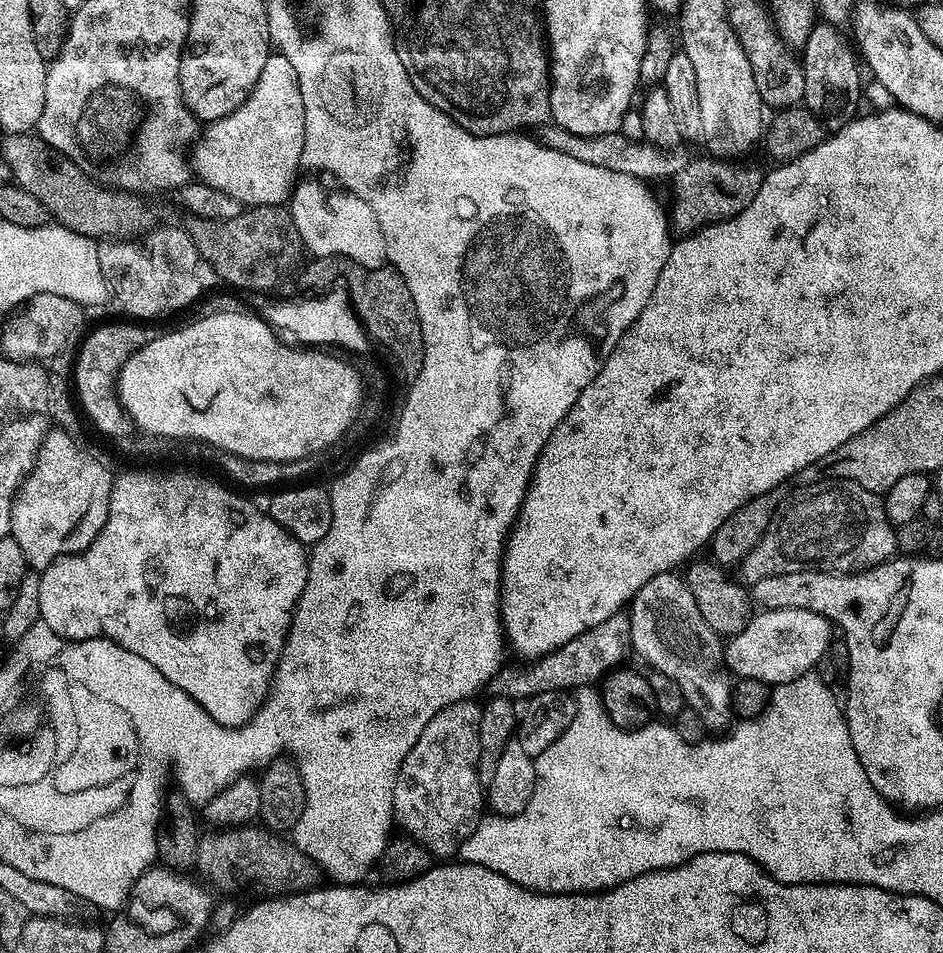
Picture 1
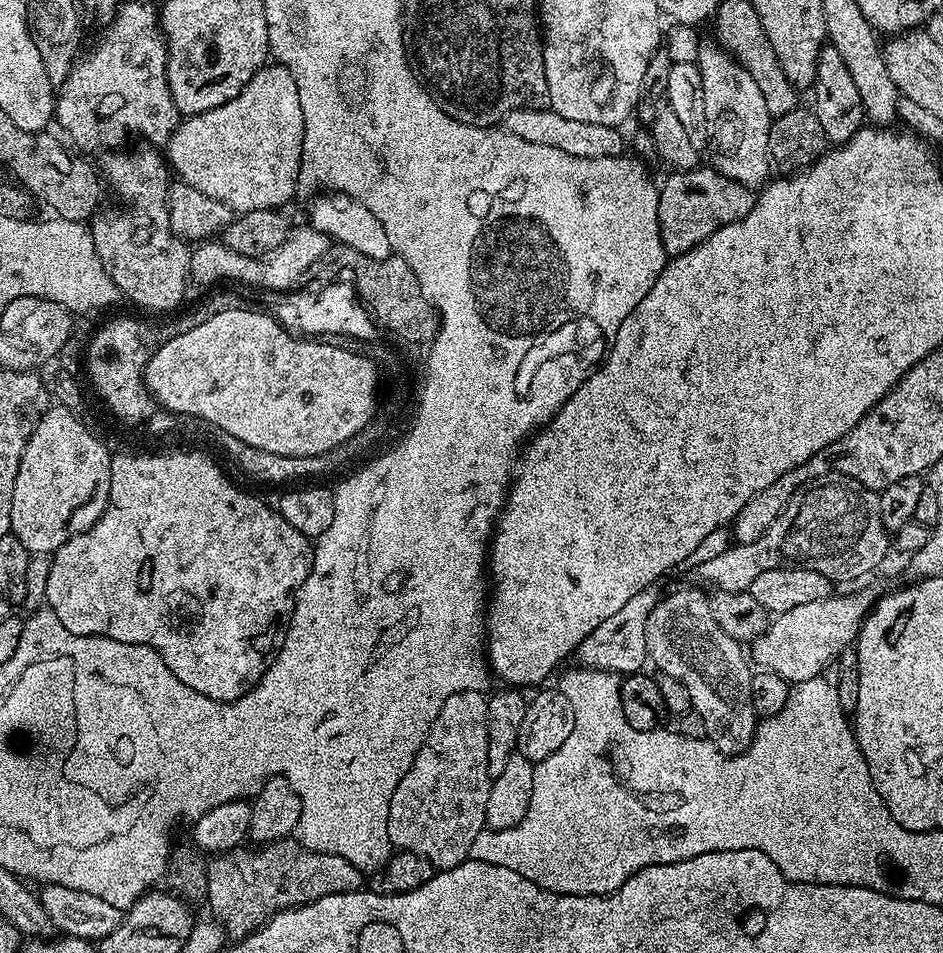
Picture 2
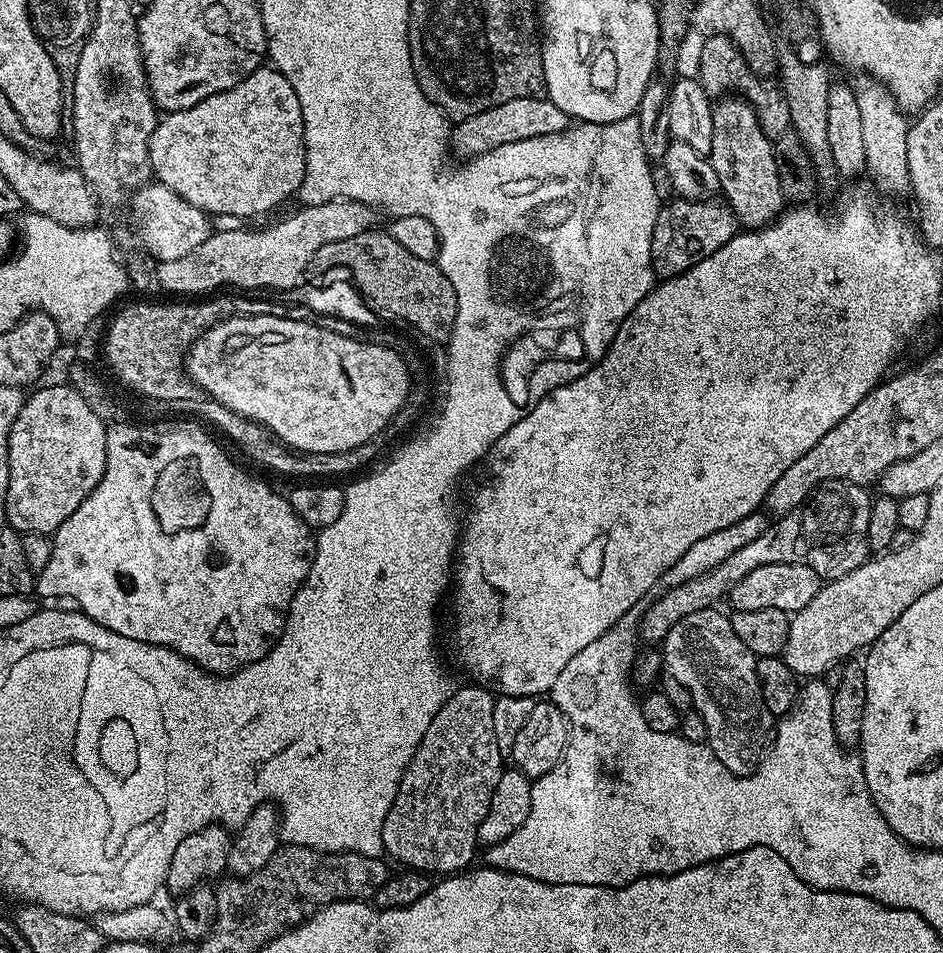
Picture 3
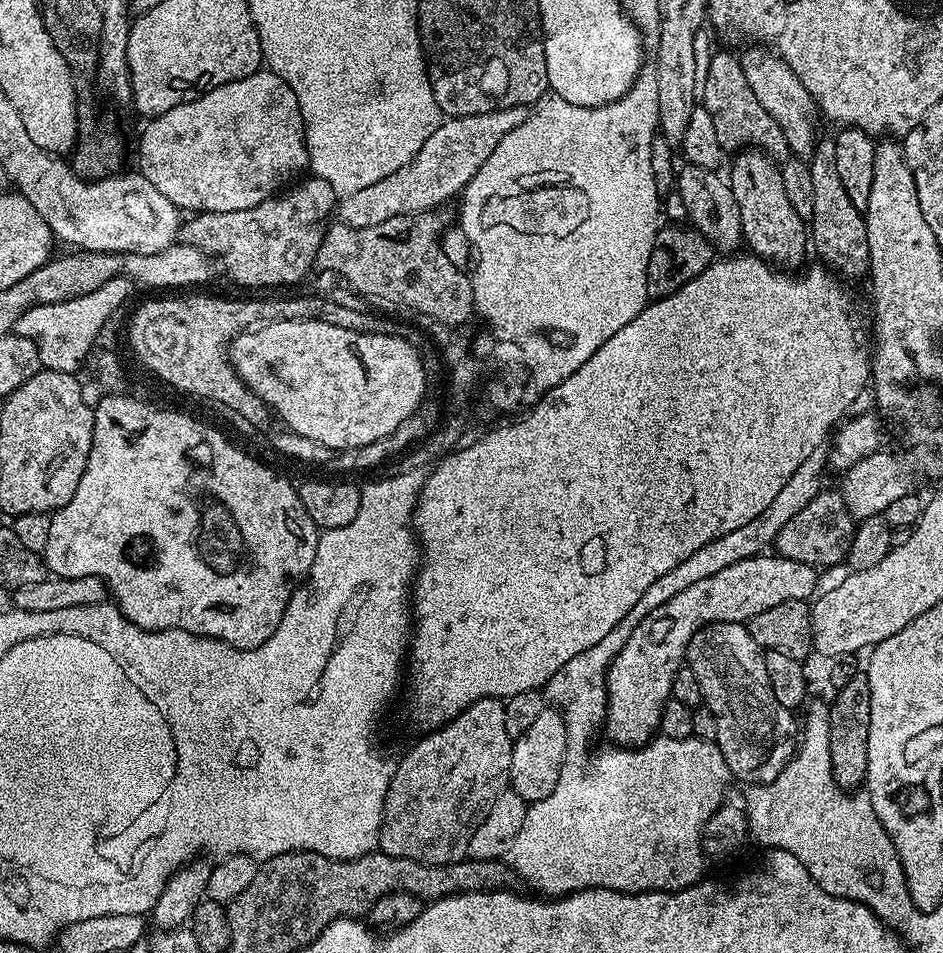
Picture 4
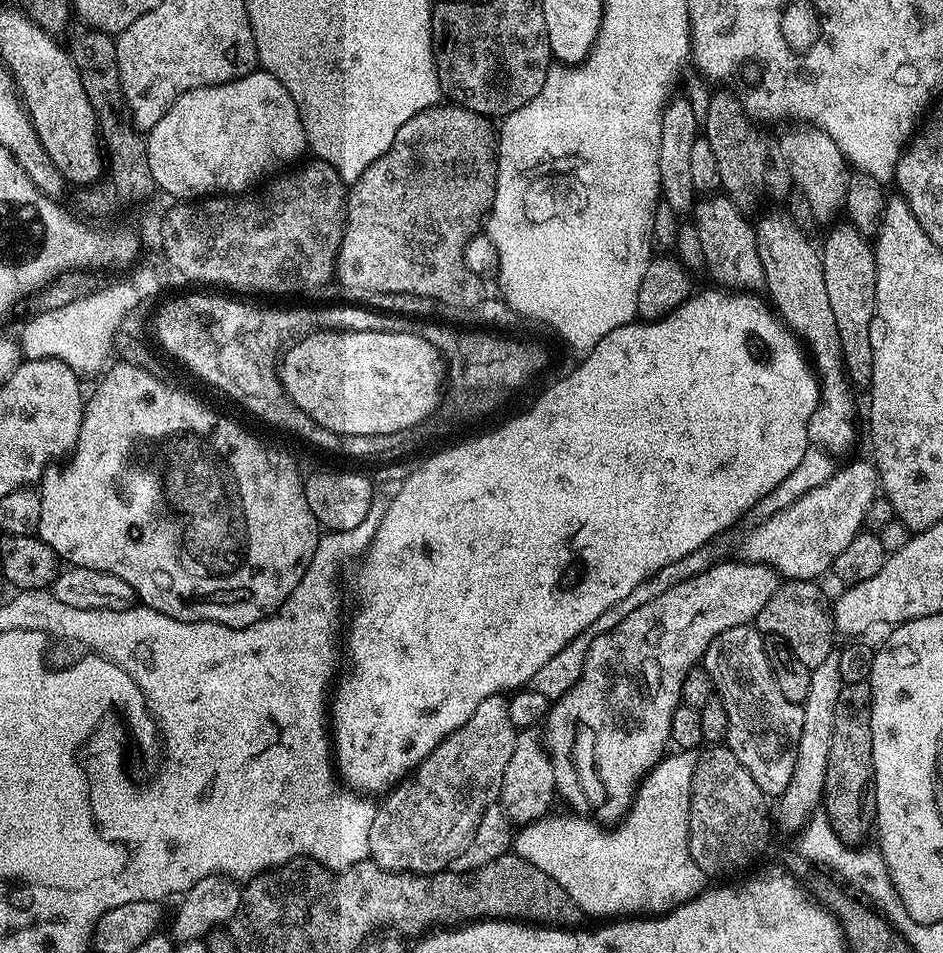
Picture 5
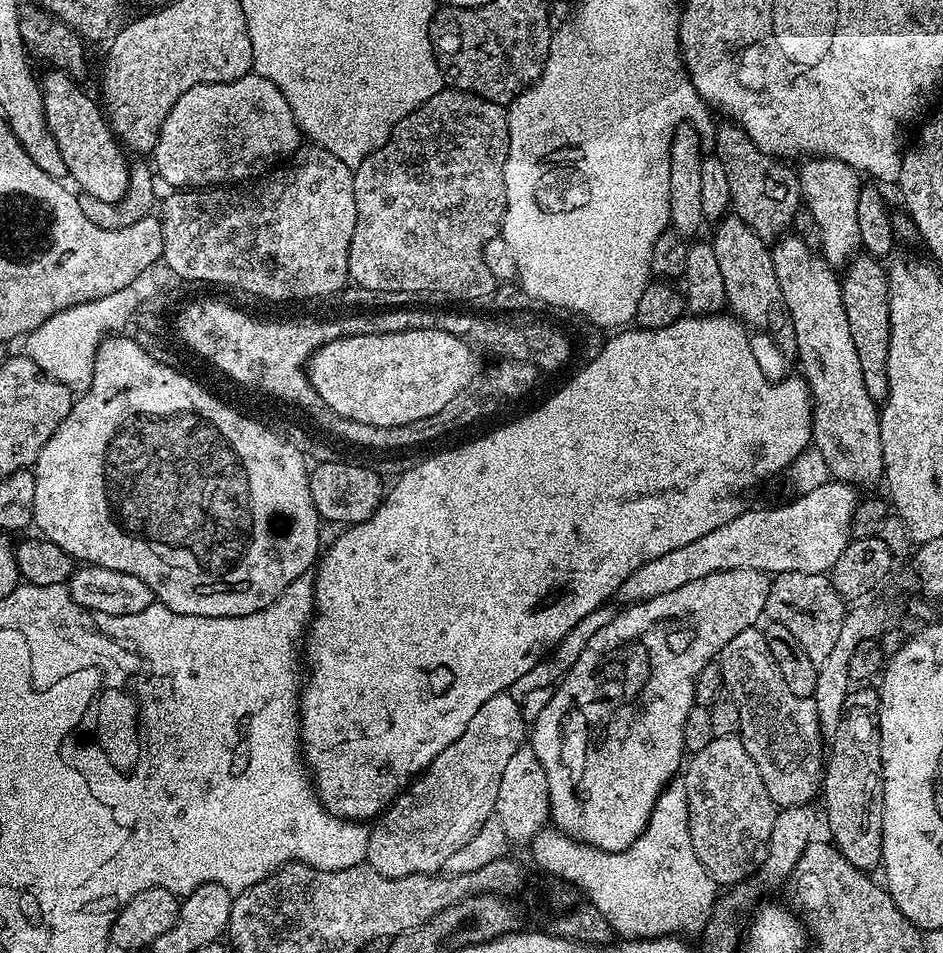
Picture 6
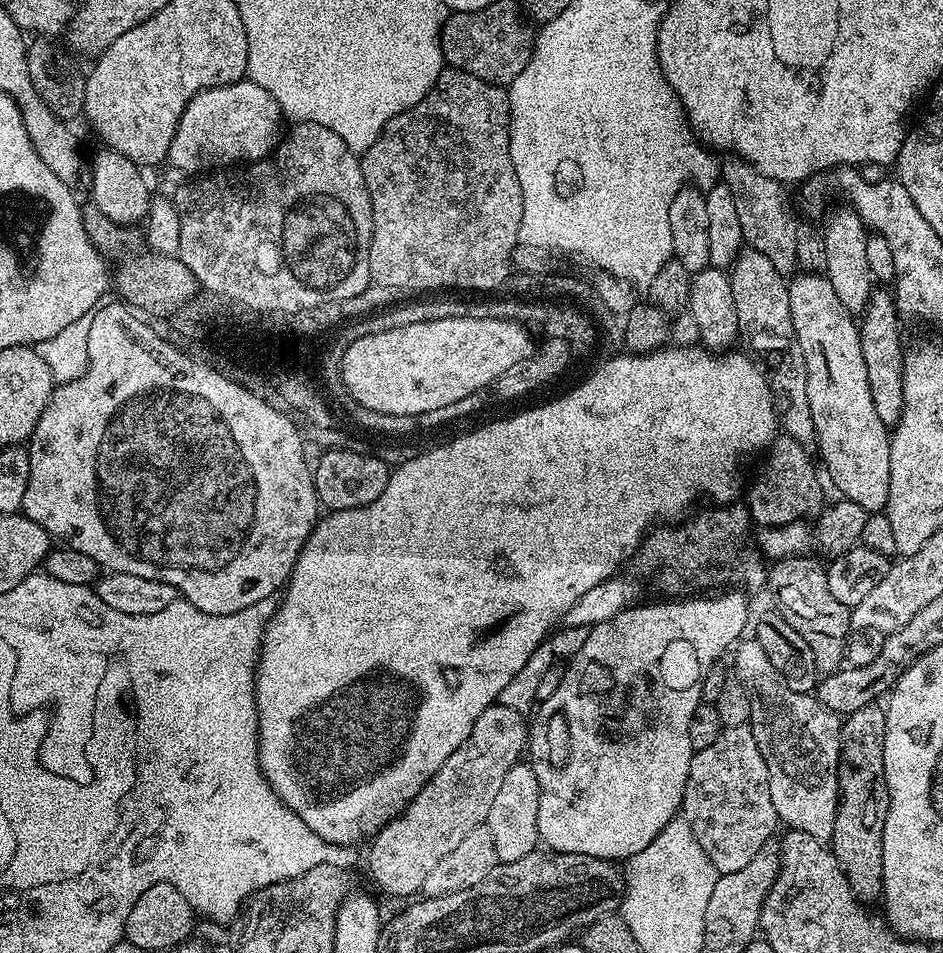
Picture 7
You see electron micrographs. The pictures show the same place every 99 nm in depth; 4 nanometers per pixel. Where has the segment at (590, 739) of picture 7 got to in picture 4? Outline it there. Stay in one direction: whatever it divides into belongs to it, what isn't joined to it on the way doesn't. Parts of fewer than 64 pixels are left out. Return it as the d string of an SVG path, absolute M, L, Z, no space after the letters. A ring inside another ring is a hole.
M779 554L751 556L694 586L686 586L682 594L674 594L658 610L646 614L634 634L630 634L626 646L610 662L606 673L608 706L604 713L603 735L608 735L613 745L635 748L647 744L657 735L662 718L662 706L671 697L674 674L685 663L690 638L707 624L744 624L762 610L778 606L782 602L807 601L808 584L818 576L811 564L803 564Z

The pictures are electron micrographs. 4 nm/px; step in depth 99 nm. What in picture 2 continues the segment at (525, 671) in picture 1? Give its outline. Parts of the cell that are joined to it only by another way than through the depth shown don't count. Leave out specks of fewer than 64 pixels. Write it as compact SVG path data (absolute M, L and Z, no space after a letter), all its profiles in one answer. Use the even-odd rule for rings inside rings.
M653 586L646 590L638 590L630 602L626 602L606 622L590 630L587 638L576 647L575 659L585 668L597 668L603 672L617 674L636 674L643 664L649 663L648 647L646 646L646 618L650 618L650 610L659 602L662 592Z

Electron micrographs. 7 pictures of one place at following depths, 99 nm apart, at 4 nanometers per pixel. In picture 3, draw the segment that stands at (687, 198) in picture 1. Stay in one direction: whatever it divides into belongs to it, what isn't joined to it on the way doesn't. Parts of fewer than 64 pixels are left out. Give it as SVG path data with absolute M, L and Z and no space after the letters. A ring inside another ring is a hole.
M673 198L668 200L661 207L650 238L650 262L653 277L669 280L672 276L690 270L690 266L702 262L702 258L710 258L710 254L722 250L722 246L726 246L726 242L730 242L736 236L737 231L736 215L723 199Z

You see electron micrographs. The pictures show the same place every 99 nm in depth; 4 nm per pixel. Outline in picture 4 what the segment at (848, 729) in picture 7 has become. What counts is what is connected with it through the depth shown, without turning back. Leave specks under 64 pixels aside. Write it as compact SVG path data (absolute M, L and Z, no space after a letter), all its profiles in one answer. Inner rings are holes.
M857 672L850 682L835 691L828 707L828 733L830 734L831 770L835 782L845 790L861 785L868 772L870 686L867 673Z

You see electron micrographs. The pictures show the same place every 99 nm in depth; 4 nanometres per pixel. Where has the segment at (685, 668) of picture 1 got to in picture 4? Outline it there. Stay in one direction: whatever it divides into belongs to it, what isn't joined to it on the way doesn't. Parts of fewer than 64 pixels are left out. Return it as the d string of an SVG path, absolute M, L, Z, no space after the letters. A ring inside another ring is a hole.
M707 624L690 638L686 667L694 670L702 690L702 704L714 714L718 730L714 743L719 746L729 773L747 786L774 782L788 765L798 743L798 720L793 709L782 706L770 690L764 649L750 638L744 624Z

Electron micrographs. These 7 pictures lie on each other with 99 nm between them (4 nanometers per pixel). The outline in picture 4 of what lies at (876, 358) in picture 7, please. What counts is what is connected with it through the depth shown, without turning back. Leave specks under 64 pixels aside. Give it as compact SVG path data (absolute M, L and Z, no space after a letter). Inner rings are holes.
M820 138L812 151L810 178L814 178L814 214L810 221L810 244L821 256L823 263L845 281L853 282L859 276L868 276L870 246L866 238L866 222L861 209L850 202L846 186L838 178L838 166L834 162L834 139Z

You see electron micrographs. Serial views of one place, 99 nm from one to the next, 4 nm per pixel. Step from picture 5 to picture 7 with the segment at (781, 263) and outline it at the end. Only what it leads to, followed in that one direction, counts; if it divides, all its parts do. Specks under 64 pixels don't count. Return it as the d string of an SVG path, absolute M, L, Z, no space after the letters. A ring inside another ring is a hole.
M801 271L793 275L788 280L788 293L790 294L790 318L796 331L795 338L802 346L802 354L806 362L806 398L810 398L810 412L814 414L814 424L816 430L816 441L818 453L824 459L824 468L828 471L828 476L832 479L834 487L840 491L839 495L850 502L858 502L869 514L873 512L884 512L888 506L890 498L890 442L892 437L889 428L884 425L882 418L878 418L878 413L874 411L874 398L870 398L870 378L866 378L866 358L862 358L862 346L860 345L860 330L853 313L842 306L842 301L838 298L838 293L834 291L834 286L830 286L828 277L818 272Z

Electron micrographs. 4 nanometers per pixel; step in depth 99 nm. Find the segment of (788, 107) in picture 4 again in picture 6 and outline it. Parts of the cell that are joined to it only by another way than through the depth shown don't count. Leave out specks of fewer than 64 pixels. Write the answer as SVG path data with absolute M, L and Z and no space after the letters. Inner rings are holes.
M829 156L805 159L800 166L801 168L798 168L800 195L803 207L810 214L814 214L814 222L818 222L820 235L818 251L831 268L843 269L844 265L861 251L858 234L858 194L862 187L861 173L846 166L846 162L838 162Z

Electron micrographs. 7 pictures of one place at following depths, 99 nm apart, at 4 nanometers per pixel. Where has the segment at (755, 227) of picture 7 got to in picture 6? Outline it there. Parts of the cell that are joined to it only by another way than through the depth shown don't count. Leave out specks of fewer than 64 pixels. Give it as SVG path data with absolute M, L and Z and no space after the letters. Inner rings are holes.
M724 122L717 130L714 155L720 159L722 166L726 166L726 183L730 186L732 199L731 211L765 242L775 241L785 235L792 228L796 213L802 208L799 175L793 169L791 172L788 169L791 167L785 161L758 150L758 146L750 142L746 130L731 122Z

